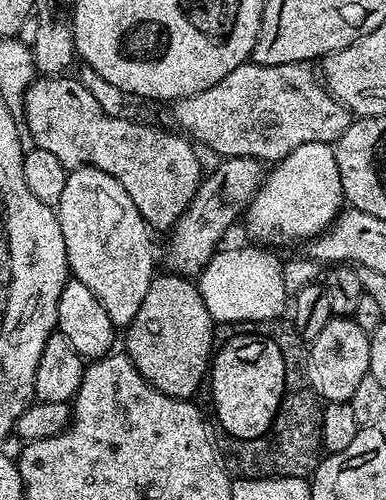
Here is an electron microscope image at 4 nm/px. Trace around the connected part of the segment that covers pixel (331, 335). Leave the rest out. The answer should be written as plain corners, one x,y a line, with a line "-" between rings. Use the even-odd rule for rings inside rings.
333,316
330,322
326,322
322,334
318,334
318,338
314,338
310,342
308,367
306,369
307,383
325,401
346,402
354,394
354,389
357,388
358,382
362,382
362,378
369,376
370,342
368,338
369,333
364,332
362,326
358,326
355,320
343,316

